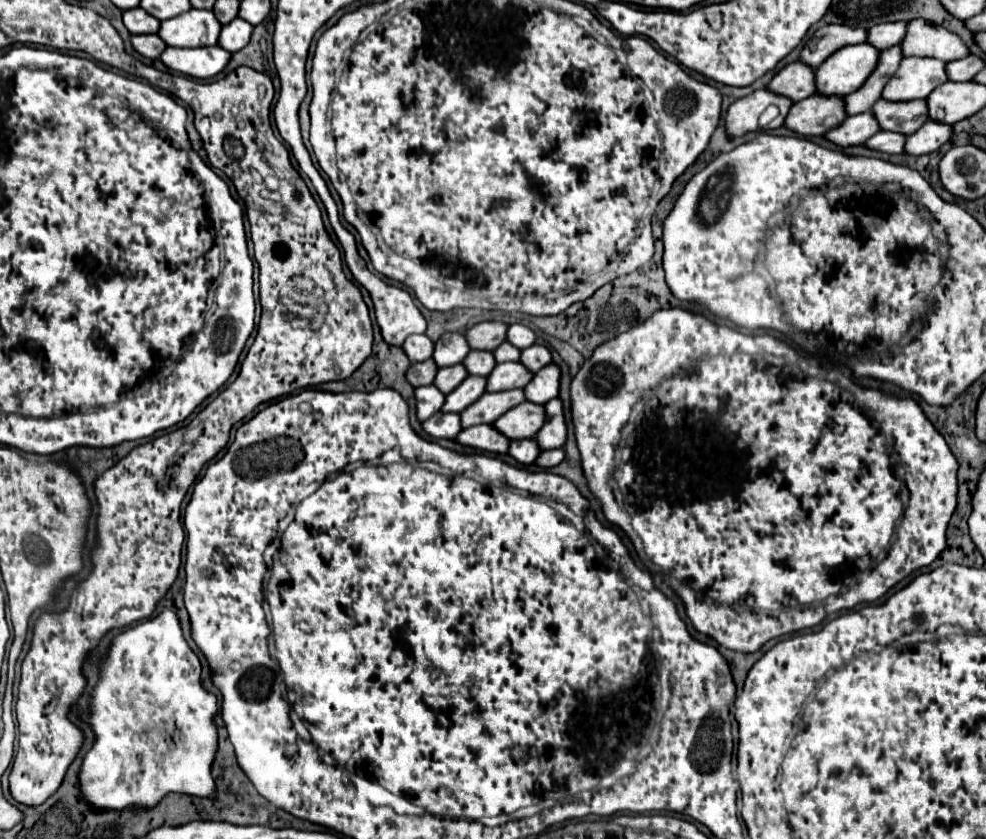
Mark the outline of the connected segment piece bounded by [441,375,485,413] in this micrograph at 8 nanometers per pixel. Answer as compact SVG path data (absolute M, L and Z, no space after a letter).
M469 375L457 389L453 389L445 397L445 405L441 407L443 413L461 413L465 407L475 403L485 393L485 377Z

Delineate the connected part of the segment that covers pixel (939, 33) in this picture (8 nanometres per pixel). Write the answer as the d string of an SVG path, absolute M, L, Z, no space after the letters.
M921 19L907 23L905 37L899 45L903 57L933 57L945 63L969 55L969 49L957 35L945 31L943 27L933 27L933 23L925 23Z

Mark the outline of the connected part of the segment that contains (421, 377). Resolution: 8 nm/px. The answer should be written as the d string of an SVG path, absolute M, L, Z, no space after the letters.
M431 359L427 361L421 361L421 363L413 363L407 371L407 381L413 385L413 387L421 387L421 385L431 385L433 379L437 375L437 367Z

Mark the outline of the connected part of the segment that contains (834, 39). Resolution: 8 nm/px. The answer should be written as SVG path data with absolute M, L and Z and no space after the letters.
M825 25L813 33L813 37L801 49L799 61L809 67L819 67L829 55L847 45L857 45L865 41L865 29L853 29L845 25Z

